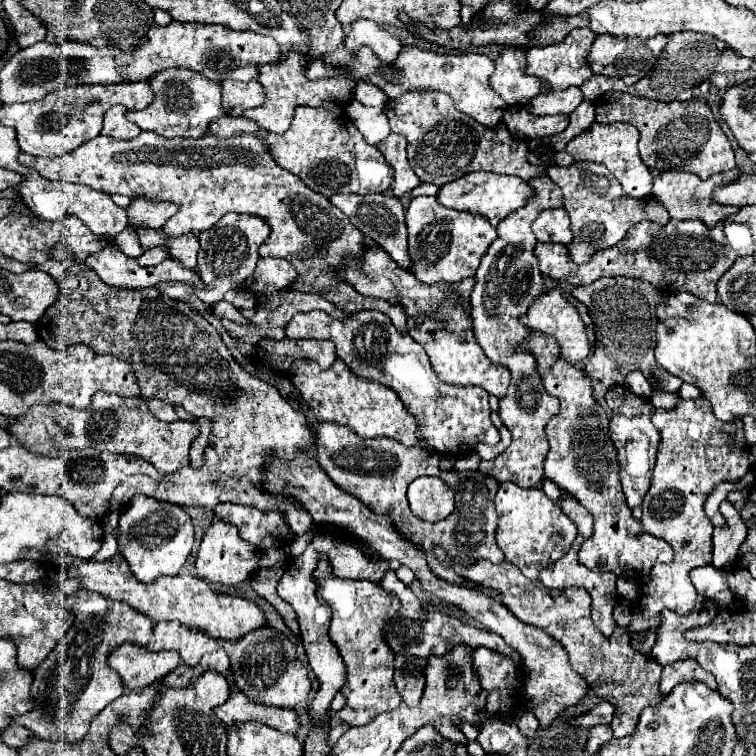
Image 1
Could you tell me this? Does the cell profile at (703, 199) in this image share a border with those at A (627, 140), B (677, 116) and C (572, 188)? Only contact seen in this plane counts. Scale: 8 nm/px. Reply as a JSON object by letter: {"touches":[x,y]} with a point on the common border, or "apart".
{"A":{"touches":[652,185]},"B":{"touches":[696,174]},"C":{"touches":[661,204]}}

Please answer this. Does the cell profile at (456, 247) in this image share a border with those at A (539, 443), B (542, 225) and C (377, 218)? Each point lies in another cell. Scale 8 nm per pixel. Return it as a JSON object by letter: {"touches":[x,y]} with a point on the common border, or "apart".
{"A":{"touches":[486,250]},"B":"apart","C":{"touches":[406,238]}}

